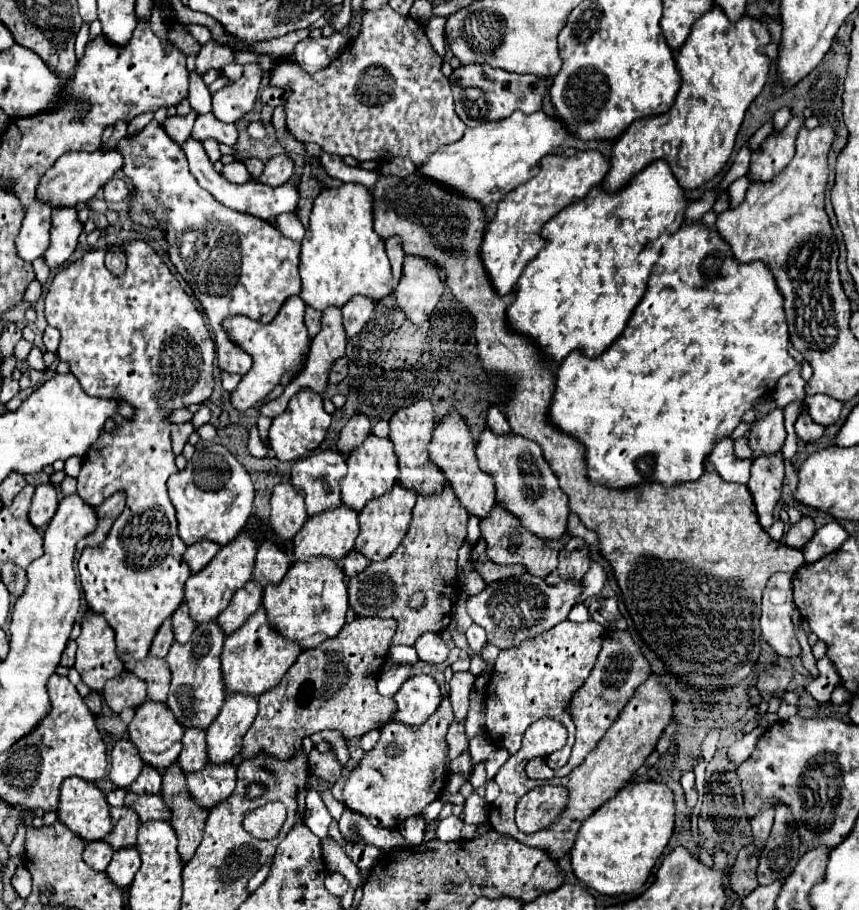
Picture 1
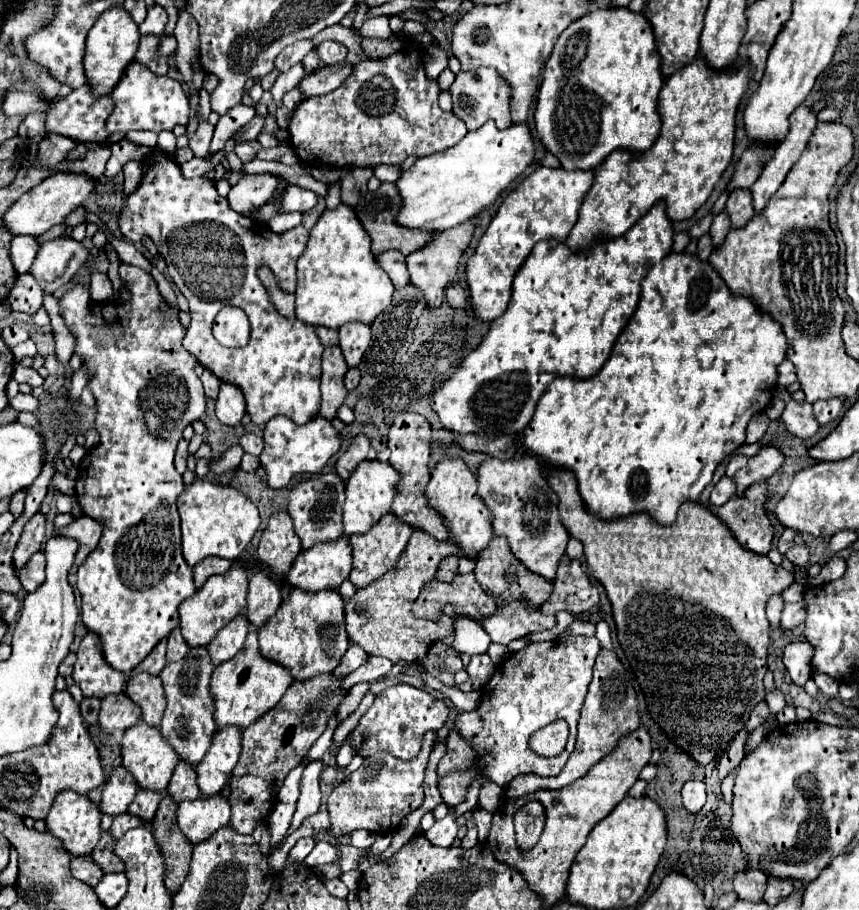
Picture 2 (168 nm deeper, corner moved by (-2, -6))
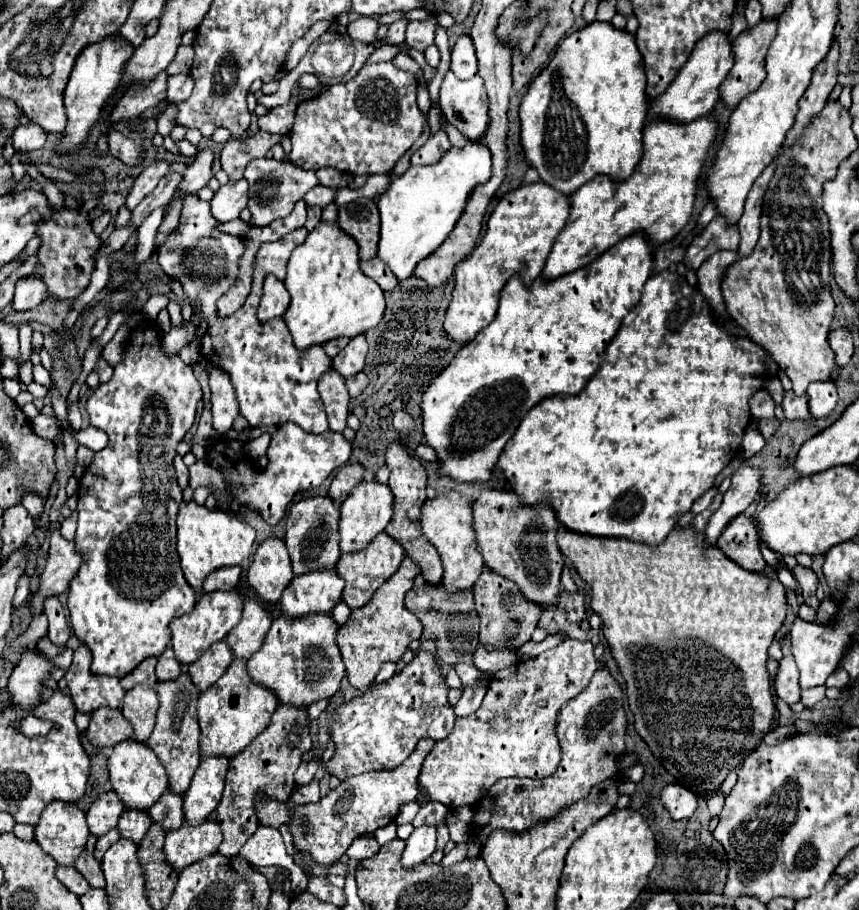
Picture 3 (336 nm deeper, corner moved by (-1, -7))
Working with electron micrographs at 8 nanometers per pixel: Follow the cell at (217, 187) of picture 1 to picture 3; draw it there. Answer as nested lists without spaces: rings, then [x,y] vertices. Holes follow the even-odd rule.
[[[318,185],[318,187],[314,187],[314,189],[310,189],[306,195],[304,195],[304,199],[306,199],[306,203],[308,205],[318,205],[318,207],[326,207],[326,205],[330,205],[330,203],[334,203],[334,189],[330,189],[330,187],[322,187],[322,185]]]

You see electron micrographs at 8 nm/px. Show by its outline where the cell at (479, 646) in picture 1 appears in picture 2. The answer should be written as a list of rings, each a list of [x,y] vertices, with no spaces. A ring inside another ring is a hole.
[[[485,652],[485,654],[475,654],[475,656],[471,656],[471,664],[467,666],[467,672],[469,672],[469,678],[471,678],[473,684],[475,684],[473,688],[475,688],[475,690],[483,688],[483,684],[487,684],[487,680],[491,678],[493,670],[495,670],[495,664],[491,662],[491,658],[489,658],[487,652]]]

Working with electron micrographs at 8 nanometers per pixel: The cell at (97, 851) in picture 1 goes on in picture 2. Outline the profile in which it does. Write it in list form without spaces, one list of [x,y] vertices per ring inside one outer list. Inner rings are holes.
[[[75,856],[71,860],[71,872],[77,880],[81,880],[89,886],[97,886],[99,880],[103,878],[101,868],[97,868],[97,864],[93,864],[93,860],[89,860],[89,856]]]

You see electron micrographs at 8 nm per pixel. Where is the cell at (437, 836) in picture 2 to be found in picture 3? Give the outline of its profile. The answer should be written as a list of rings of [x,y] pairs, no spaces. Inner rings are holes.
[[[418,827],[406,839],[406,847],[402,853],[404,869],[410,869],[424,859],[428,859],[436,851],[436,827]]]

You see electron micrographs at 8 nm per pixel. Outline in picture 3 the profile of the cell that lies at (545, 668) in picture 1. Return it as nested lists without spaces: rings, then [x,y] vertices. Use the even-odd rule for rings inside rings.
[[[564,639],[554,649],[544,651],[542,655],[518,661],[508,669],[502,669],[490,681],[488,693],[480,705],[480,709],[468,717],[456,719],[454,731],[434,745],[430,755],[426,757],[420,777],[418,777],[418,801],[438,801],[448,809],[458,809],[464,805],[474,805],[478,797],[504,777],[528,777],[528,779],[544,779],[558,769],[560,763],[560,745],[556,739],[556,717],[560,707],[576,697],[596,673],[598,663],[594,657],[594,645],[590,641]]]

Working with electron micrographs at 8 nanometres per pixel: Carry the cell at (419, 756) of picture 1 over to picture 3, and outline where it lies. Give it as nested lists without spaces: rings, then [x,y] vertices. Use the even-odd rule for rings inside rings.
[[[422,739],[414,753],[404,761],[400,767],[390,771],[370,771],[356,777],[348,777],[342,781],[338,789],[332,789],[326,797],[318,803],[308,805],[286,805],[282,801],[272,801],[266,793],[256,795],[256,817],[260,825],[278,829],[280,825],[288,825],[294,847],[302,853],[310,853],[312,861],[318,865],[332,865],[336,863],[346,849],[352,845],[356,837],[372,835],[376,829],[388,825],[398,815],[400,807],[414,801],[418,795],[418,775],[424,763],[424,757],[432,751],[434,741]]]

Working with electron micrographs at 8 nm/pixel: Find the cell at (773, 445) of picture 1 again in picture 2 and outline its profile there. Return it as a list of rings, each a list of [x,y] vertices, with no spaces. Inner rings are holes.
[[[761,446],[757,450],[755,456],[749,458],[747,466],[741,468],[735,474],[735,482],[737,482],[737,494],[743,494],[745,488],[749,488],[755,482],[761,480],[769,480],[785,462],[783,452],[779,452],[779,448],[775,446]]]

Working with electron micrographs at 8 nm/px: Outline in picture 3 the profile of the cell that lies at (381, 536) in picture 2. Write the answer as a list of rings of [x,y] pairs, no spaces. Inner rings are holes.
[[[380,533],[364,551],[342,555],[336,565],[336,573],[346,581],[346,587],[342,591],[342,601],[350,609],[364,607],[372,599],[376,589],[398,571],[402,559],[404,559],[404,549],[394,539],[390,539],[386,533]]]

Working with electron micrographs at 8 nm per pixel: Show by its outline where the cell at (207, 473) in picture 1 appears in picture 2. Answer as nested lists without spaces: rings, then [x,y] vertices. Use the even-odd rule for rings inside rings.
[[[195,478],[193,484],[185,486],[177,498],[183,532],[183,558],[189,566],[195,566],[207,556],[221,556],[235,560],[245,546],[251,542],[259,528],[259,510],[245,492],[231,484],[215,484],[207,478]]]

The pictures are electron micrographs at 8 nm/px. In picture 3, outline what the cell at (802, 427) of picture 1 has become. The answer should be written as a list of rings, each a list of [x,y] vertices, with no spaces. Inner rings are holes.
[[[784,391],[784,401],[782,401],[782,409],[786,419],[810,419],[810,411],[808,411],[808,399],[804,397],[796,397],[792,391]]]

